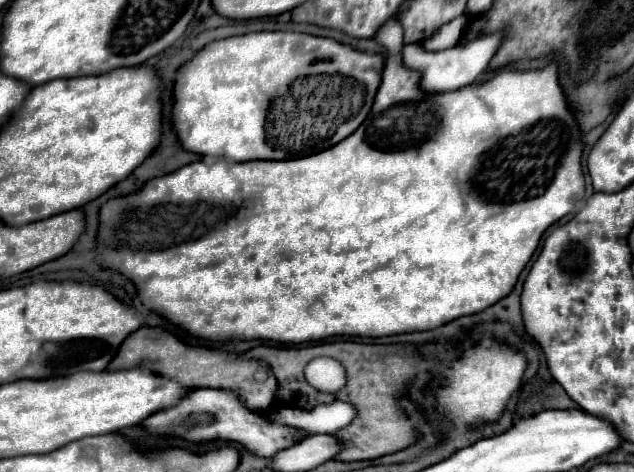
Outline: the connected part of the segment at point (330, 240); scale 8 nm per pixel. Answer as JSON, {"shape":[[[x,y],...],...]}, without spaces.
{"shape":[[[394,19],[387,21],[375,39],[387,49],[383,83],[367,121],[363,121],[353,135],[343,139],[343,143],[291,161],[233,163],[223,158],[203,156],[203,159],[189,163],[175,173],[151,179],[139,193],[111,199],[101,207],[101,225],[95,251],[97,259],[103,265],[129,275],[135,281],[139,299],[147,309],[159,311],[191,335],[211,341],[271,339],[279,343],[307,343],[333,335],[387,337],[411,331],[429,331],[457,317],[485,311],[507,297],[533,251],[539,247],[543,233],[561,217],[569,215],[585,195],[585,175],[581,167],[585,133],[559,83],[557,63],[537,71],[503,69],[483,83],[473,83],[445,93],[427,93],[421,89],[421,71],[409,69],[403,63],[403,29],[399,22]]]}

